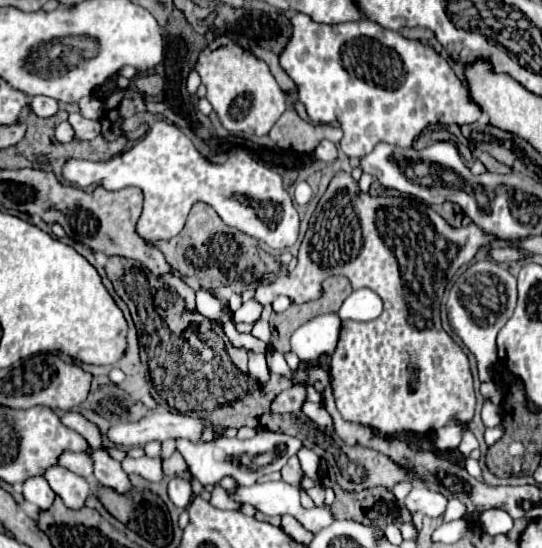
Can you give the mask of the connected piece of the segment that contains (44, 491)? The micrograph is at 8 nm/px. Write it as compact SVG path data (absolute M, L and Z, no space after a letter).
M29 477L23 481L23 497L39 509L49 509L51 501L55 499L55 493L43 477Z

